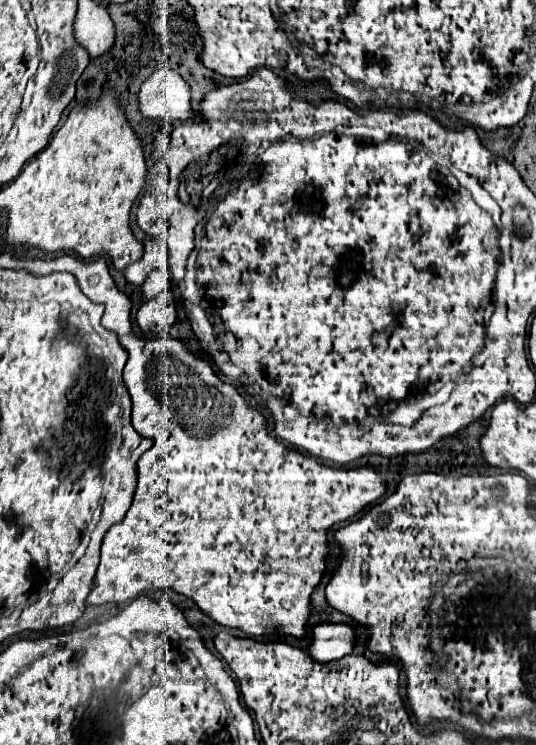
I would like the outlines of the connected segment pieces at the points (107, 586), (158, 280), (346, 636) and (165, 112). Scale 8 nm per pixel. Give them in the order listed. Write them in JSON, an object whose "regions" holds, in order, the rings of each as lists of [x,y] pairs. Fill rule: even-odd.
{"regions":[[[[126,334],[126,336],[120,336],[118,342],[128,350],[128,362],[124,366],[124,384],[132,398],[132,426],[140,436],[152,438],[154,444],[138,460],[138,482],[136,482],[136,492],[134,492],[130,510],[126,512],[124,520],[114,524],[104,536],[104,542],[100,548],[102,556],[100,556],[100,564],[96,572],[96,586],[90,592],[86,602],[88,604],[126,602],[146,590],[174,590],[178,594],[192,598],[200,606],[200,610],[204,610],[214,622],[222,626],[230,626],[230,628],[240,628],[248,636],[262,636],[262,634],[278,630],[282,634],[292,634],[296,638],[302,638],[304,626],[310,616],[310,594],[326,570],[326,556],[328,556],[326,530],[332,528],[336,522],[342,522],[358,514],[370,502],[376,502],[386,490],[384,482],[368,466],[356,468],[356,470],[336,468],[312,456],[306,456],[294,448],[288,448],[276,438],[270,438],[268,432],[264,430],[264,416],[258,410],[248,408],[246,400],[236,392],[236,388],[228,382],[222,382],[212,370],[210,362],[194,356],[190,350],[186,350],[186,346],[180,340],[172,336],[164,336],[156,340],[142,340],[134,334]],[[156,364],[160,368],[160,376],[156,372],[156,380],[150,380],[154,374],[152,368]]],[[[152,270],[142,284],[142,294],[146,300],[150,300],[150,298],[158,296],[160,292],[164,292],[166,288],[170,288],[170,272],[168,270]]],[[[322,622],[312,626],[312,638],[306,644],[306,652],[312,660],[330,662],[346,654],[352,654],[354,632],[348,624]]],[[[158,68],[140,86],[138,108],[146,118],[188,120],[192,116],[188,84],[170,68]]]]}

